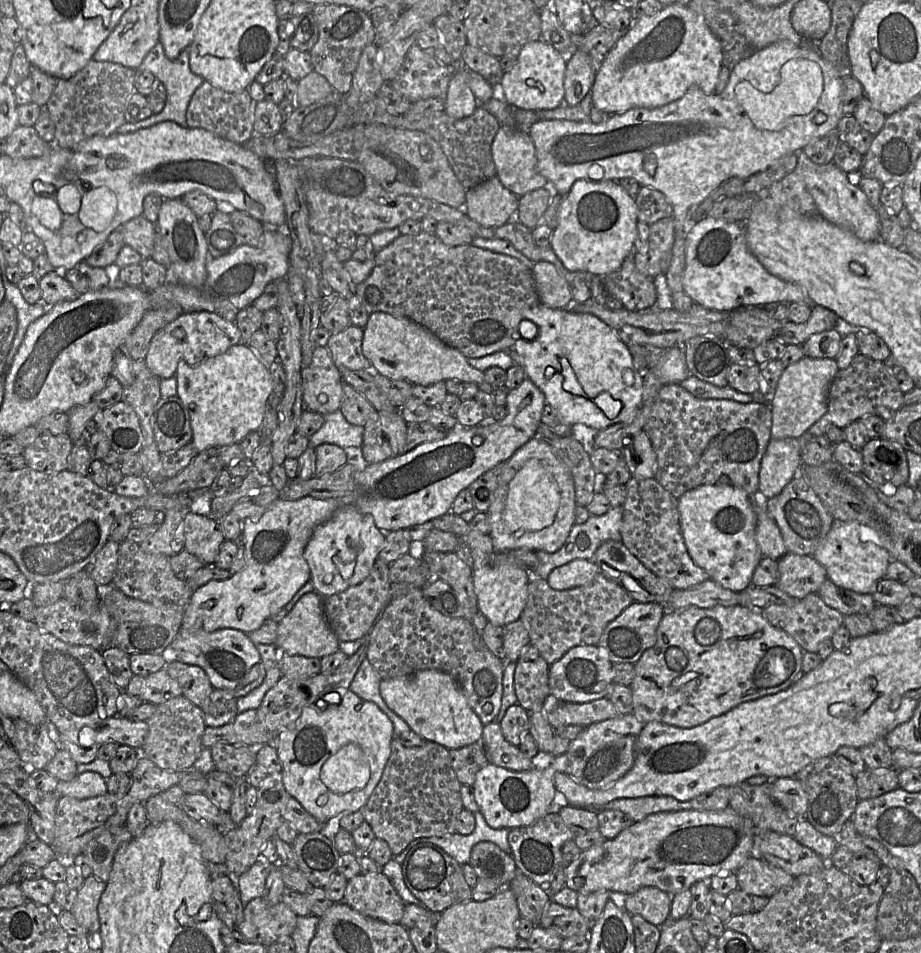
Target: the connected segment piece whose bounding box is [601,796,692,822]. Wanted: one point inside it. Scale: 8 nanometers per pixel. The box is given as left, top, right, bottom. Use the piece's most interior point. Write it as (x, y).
(637, 809)

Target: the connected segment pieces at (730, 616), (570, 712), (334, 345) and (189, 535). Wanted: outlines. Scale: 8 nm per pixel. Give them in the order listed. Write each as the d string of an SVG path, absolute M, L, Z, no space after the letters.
M690 606L667 610L656 632L654 646L644 651L634 664L632 691L634 716L646 724L661 722L681 728L692 728L725 714L736 706L785 690L802 675L804 650L785 631L771 625L761 609L746 606Z
M548 695L542 705L543 714L553 729L577 725L584 728L620 716L608 698L587 703L570 703Z
M354 325L330 335L325 347L339 370L372 369L371 363L362 352L363 335L364 329Z
M195 511L185 513L184 549L205 565L214 565L220 546L225 540L219 521Z

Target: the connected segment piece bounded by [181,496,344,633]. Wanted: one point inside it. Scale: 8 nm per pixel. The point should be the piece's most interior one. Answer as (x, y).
(274, 540)

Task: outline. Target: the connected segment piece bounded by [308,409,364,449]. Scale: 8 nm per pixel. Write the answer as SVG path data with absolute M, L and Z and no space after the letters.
M338 409L324 416L324 423L309 438L309 446L315 448L320 444L335 444L346 448L360 447L363 443L364 427L349 423Z

